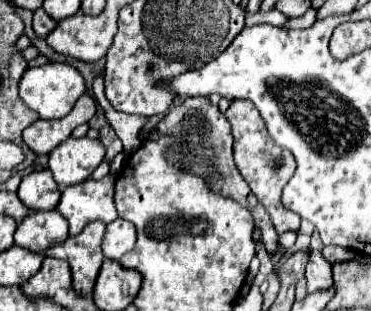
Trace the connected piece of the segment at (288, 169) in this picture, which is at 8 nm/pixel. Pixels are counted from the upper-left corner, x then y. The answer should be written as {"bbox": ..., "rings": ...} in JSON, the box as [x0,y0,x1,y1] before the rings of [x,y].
{"bbox":[224,99,301,232],"rings":[[[240,99],[232,101],[224,115],[232,125],[234,161],[236,161],[236,167],[240,169],[244,181],[250,185],[252,193],[258,197],[258,201],[268,211],[276,231],[277,225],[282,225],[282,229],[285,231],[298,232],[301,223],[300,217],[296,217],[296,213],[284,209],[284,205],[280,201],[280,193],[282,193],[284,185],[288,183],[288,177],[292,177],[292,173],[296,169],[296,161],[294,161],[292,153],[288,153],[288,149],[280,149],[278,145],[272,145],[272,139],[268,137],[268,131],[264,129],[264,121],[262,121],[258,109],[250,101],[240,101]]]}

